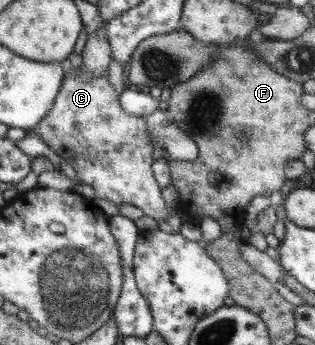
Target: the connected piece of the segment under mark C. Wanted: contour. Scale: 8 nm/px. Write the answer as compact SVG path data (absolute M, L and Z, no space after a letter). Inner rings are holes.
M62 61L61 66L64 69L64 78L51 104L52 108L49 108L45 117L41 118L35 127L25 131L25 135L37 134L61 160L71 166L78 182L89 184L93 188L93 196L110 200L115 206L120 205L121 202L133 205L143 211L144 216L151 217L156 222L168 218L174 210L167 209L165 206L161 189L152 175L154 148L149 143L144 118L127 115L121 110L119 94L116 94L109 85L107 74L91 77L83 64L79 66L79 69L75 69L67 61Z

